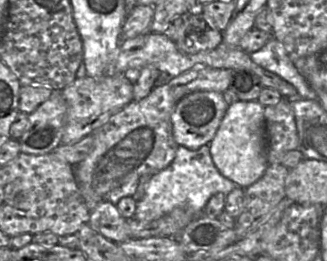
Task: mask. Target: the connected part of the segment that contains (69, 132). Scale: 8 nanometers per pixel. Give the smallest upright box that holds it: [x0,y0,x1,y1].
[62,73,134,145]

